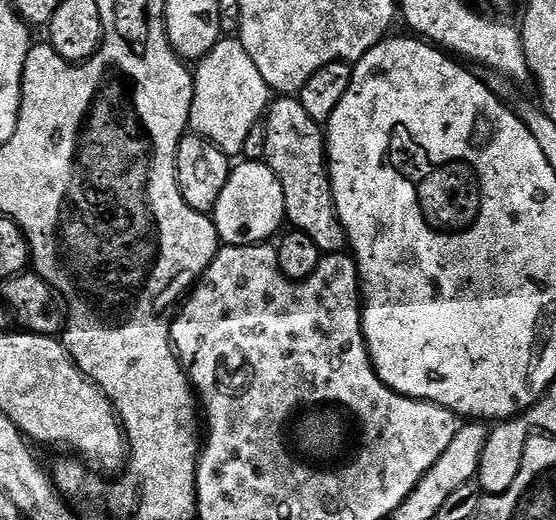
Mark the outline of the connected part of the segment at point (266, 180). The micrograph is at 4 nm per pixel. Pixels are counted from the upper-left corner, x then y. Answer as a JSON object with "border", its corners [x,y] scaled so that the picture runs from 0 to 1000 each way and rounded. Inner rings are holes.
{"border":[[[466,310],[424,315],[390,383],[383,423],[387,440],[394,446],[394,462],[403,473],[464,471],[487,460],[480,456],[493,458],[504,446],[502,431],[511,431],[516,392],[509,381],[509,362],[495,342],[487,319]]]}

